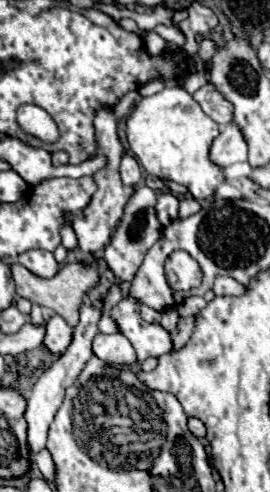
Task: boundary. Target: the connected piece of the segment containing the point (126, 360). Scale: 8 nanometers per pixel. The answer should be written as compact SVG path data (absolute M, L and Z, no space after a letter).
M121 332L111 334L111 336L97 334L93 340L93 354L97 358L105 360L107 364L117 366L117 368L131 366L137 362L137 356L135 356L131 342Z

